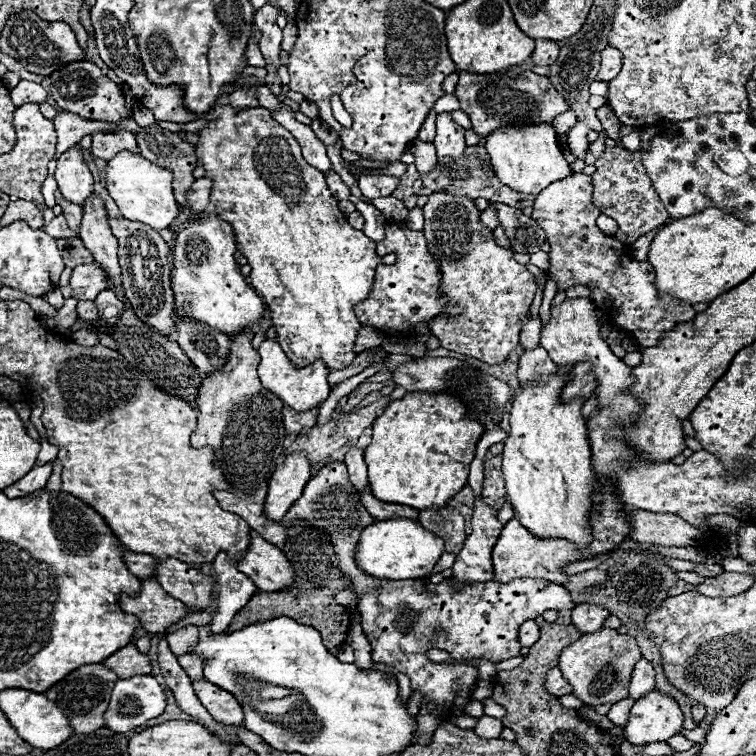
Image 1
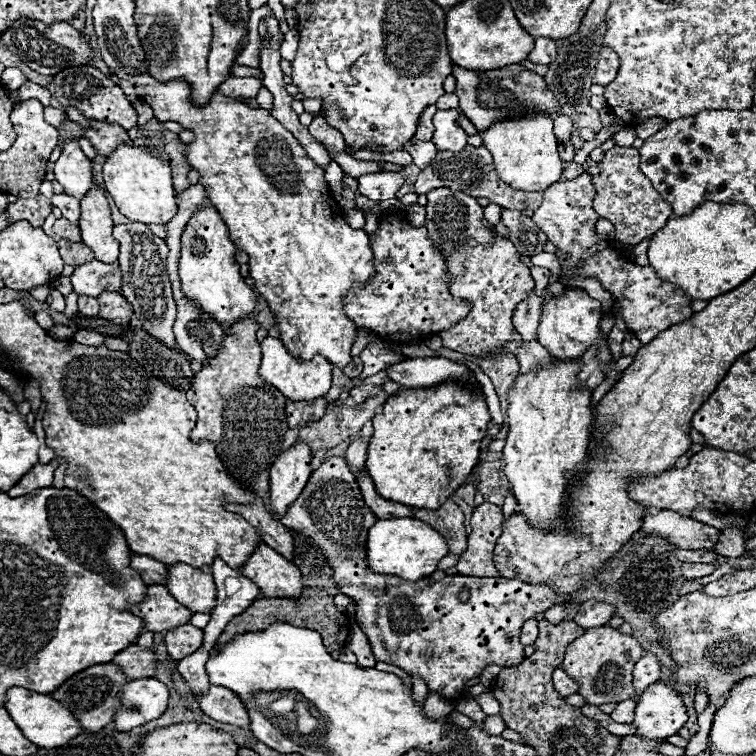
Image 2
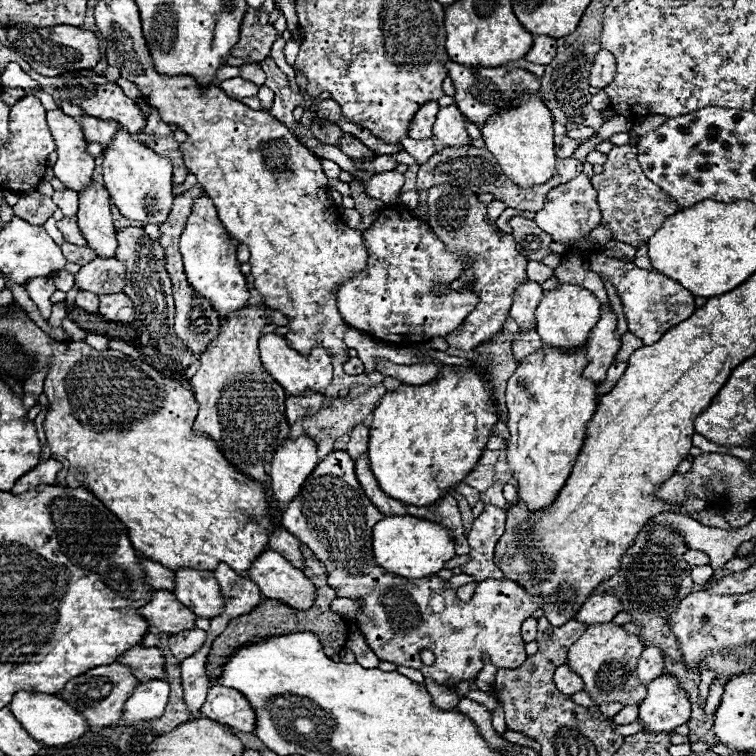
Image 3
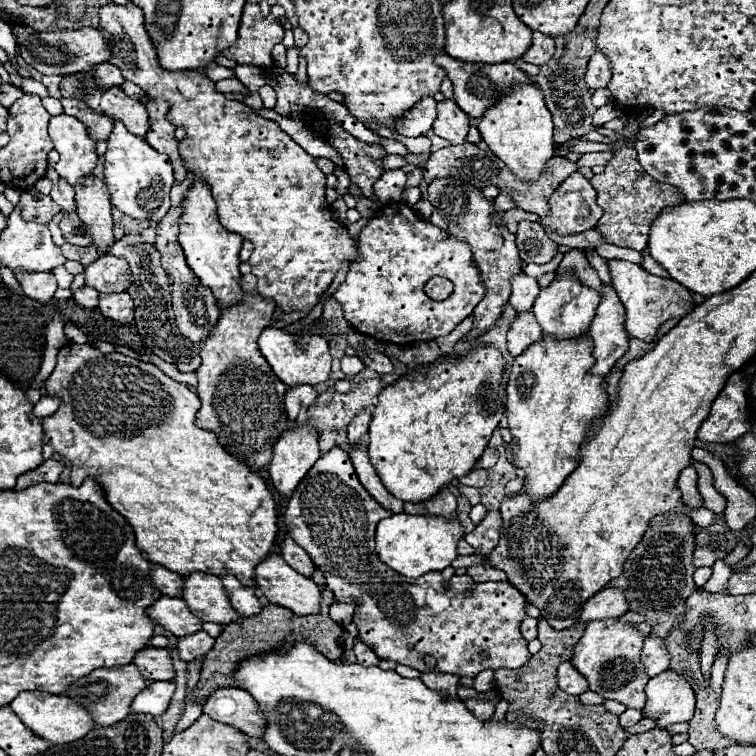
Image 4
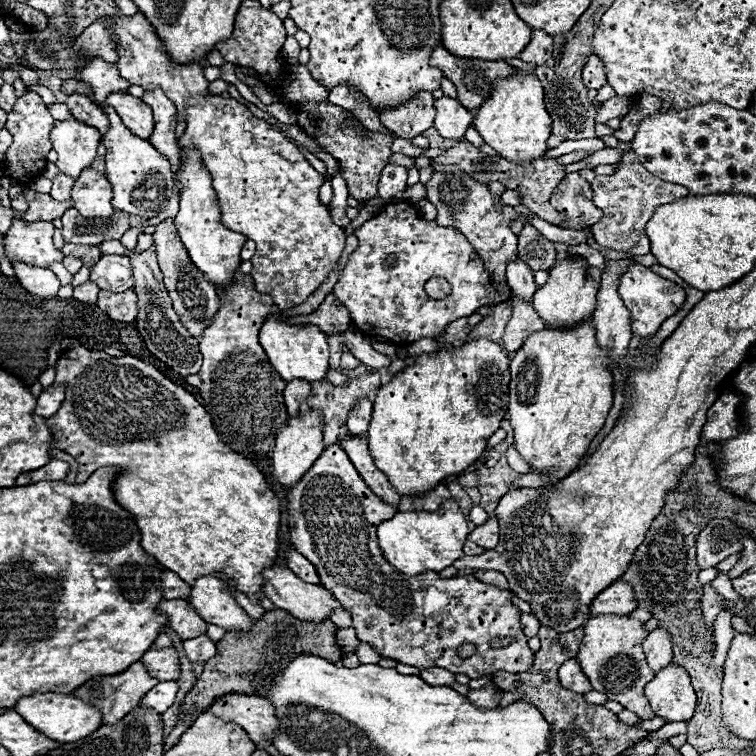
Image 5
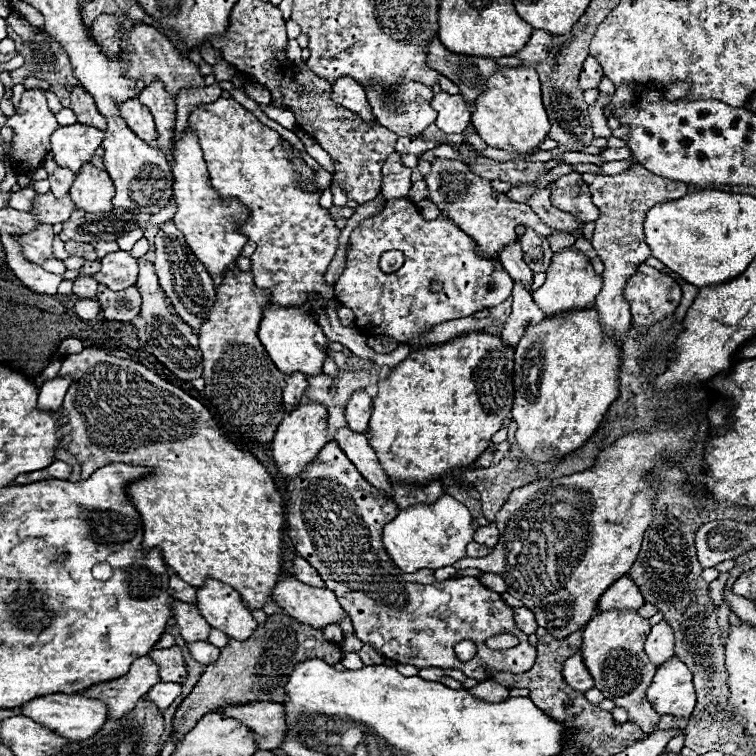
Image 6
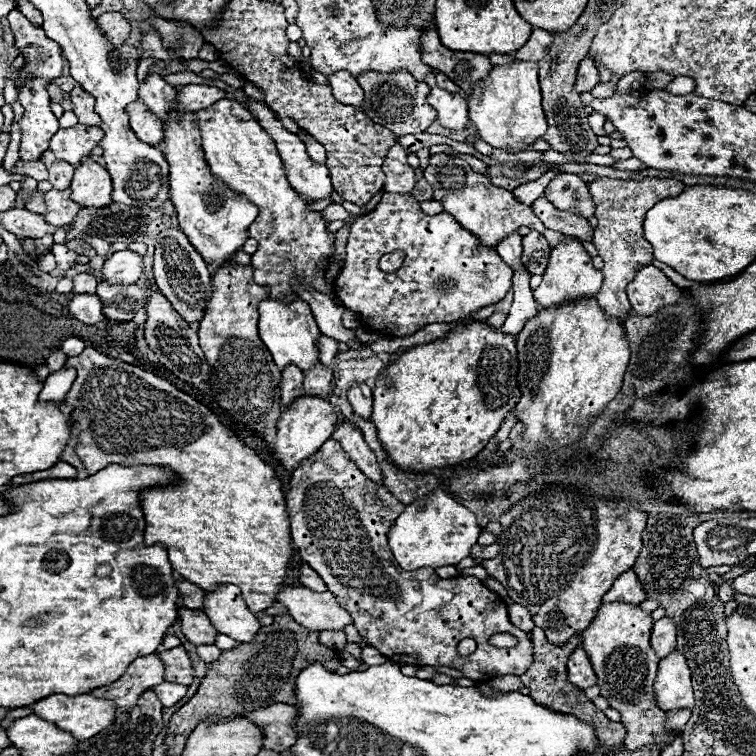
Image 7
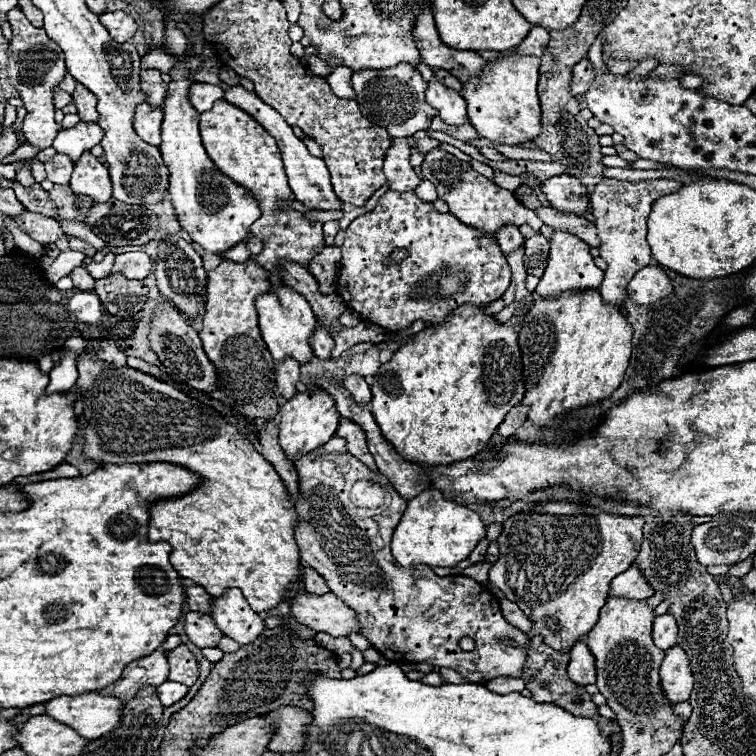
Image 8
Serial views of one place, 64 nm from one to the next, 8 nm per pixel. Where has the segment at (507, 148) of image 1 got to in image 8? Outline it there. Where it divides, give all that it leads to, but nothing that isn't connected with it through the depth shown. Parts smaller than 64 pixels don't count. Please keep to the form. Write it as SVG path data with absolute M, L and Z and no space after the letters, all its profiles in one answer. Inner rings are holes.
M514 52L486 62L484 70L468 78L460 94L468 104L468 120L480 136L496 144L522 144L542 132L540 104L538 104L538 68L540 58L518 56Z

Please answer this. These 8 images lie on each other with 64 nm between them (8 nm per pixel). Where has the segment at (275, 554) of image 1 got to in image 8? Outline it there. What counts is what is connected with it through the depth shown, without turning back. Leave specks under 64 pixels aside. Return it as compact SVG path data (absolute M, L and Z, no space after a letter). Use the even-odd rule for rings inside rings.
M298 594L290 606L292 616L316 632L326 632L330 636L350 636L360 632L356 612L334 594Z

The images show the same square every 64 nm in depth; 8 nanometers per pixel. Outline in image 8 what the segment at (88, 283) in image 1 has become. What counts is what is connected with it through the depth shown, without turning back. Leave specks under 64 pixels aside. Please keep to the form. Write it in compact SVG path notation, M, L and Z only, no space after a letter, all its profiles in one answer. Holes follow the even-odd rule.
M124 252L116 256L112 272L122 272L130 280L144 280L152 270L152 260L146 252Z

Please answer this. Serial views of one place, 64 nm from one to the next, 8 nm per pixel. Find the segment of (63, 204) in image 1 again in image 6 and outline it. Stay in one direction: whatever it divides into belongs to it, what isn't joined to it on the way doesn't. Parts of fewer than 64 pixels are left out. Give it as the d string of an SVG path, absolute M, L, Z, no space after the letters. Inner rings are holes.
M58 166L58 168L50 174L50 178L48 178L50 184L52 184L52 192L54 192L56 196L66 196L68 190L70 190L70 186L72 186L72 182L74 182L74 176L76 176L74 172Z

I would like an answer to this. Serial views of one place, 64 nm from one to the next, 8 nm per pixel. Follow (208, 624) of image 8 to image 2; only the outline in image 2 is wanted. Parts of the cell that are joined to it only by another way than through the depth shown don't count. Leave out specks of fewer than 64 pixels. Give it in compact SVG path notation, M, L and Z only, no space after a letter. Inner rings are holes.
M148 586L148 596L142 604L130 606L130 612L144 618L150 632L170 632L190 622L192 612L176 602L166 586Z

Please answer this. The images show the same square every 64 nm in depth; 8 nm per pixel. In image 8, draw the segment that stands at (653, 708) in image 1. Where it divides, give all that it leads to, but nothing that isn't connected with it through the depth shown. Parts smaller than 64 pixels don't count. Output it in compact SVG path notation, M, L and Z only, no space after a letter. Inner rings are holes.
M672 646L670 650L666 650L660 668L660 678L662 678L662 690L672 704L680 704L690 698L694 676L688 666L688 656L680 646Z

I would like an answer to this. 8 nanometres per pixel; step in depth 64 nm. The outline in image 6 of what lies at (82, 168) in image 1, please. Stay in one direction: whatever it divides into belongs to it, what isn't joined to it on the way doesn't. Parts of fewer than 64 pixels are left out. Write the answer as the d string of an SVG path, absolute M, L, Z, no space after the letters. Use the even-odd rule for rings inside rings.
M86 124L60 126L52 136L52 154L58 166L66 166L72 172L78 172L82 164L90 162L94 150L100 146L104 132Z

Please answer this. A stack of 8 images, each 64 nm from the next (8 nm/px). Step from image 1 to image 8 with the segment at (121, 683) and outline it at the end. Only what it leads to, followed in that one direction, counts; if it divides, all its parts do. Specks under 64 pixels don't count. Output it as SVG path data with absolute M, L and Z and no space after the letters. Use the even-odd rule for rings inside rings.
M164 682L158 686L158 698L162 700L164 706L172 706L178 700L182 700L188 694L188 686L180 684L180 682Z

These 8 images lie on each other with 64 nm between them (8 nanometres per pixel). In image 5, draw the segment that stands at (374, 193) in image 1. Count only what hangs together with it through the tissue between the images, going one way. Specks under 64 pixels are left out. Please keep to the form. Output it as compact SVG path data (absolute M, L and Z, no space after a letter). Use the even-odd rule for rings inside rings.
M386 164L382 170L382 178L378 182L378 196L384 202L398 202L404 198L408 188L408 168L398 164Z

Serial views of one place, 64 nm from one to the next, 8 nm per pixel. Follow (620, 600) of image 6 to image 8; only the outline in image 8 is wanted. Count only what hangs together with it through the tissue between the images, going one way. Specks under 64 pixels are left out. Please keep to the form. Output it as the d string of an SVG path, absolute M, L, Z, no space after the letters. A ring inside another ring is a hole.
M630 566L626 572L618 574L610 584L610 596L624 596L634 600L650 598L654 590L650 590L646 578L642 578L642 572L636 566Z

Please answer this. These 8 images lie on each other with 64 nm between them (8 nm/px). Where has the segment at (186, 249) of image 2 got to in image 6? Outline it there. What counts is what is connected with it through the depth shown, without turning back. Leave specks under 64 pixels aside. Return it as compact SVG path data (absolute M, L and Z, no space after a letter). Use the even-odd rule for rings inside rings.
M190 126L182 132L174 132L174 162L172 162L172 174L174 174L174 186L172 186L172 200L178 206L178 212L174 216L174 224L178 230L184 232L188 246L194 250L196 258L206 266L206 270L218 278L230 266L236 264L236 258L242 252L242 246L246 244L246 236L240 232L240 226L246 218L250 218L250 210L242 206L236 198L222 198L210 184L210 174L206 170L206 162L202 158L202 150L198 146L198 136Z

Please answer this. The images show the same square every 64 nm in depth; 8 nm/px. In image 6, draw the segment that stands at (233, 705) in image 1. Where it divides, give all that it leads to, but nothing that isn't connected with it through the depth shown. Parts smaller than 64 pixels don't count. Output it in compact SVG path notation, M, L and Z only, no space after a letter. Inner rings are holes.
M252 702L240 706L226 706L224 716L244 722L258 742L260 750L276 750L286 736L286 708L278 702Z

